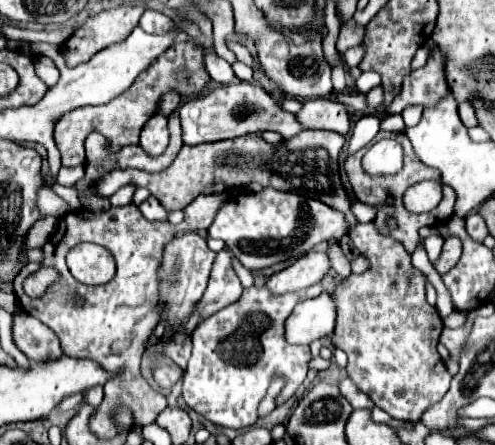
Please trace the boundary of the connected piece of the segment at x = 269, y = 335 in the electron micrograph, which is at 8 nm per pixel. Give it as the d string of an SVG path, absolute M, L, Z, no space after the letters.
M249 287L241 299L201 321L191 335L193 355L183 375L185 403L221 427L243 429L257 423L259 403L273 379L285 379L277 405L287 401L303 383L311 361L307 345L291 345L285 339L285 321L299 299L297 291L273 295L267 287Z

